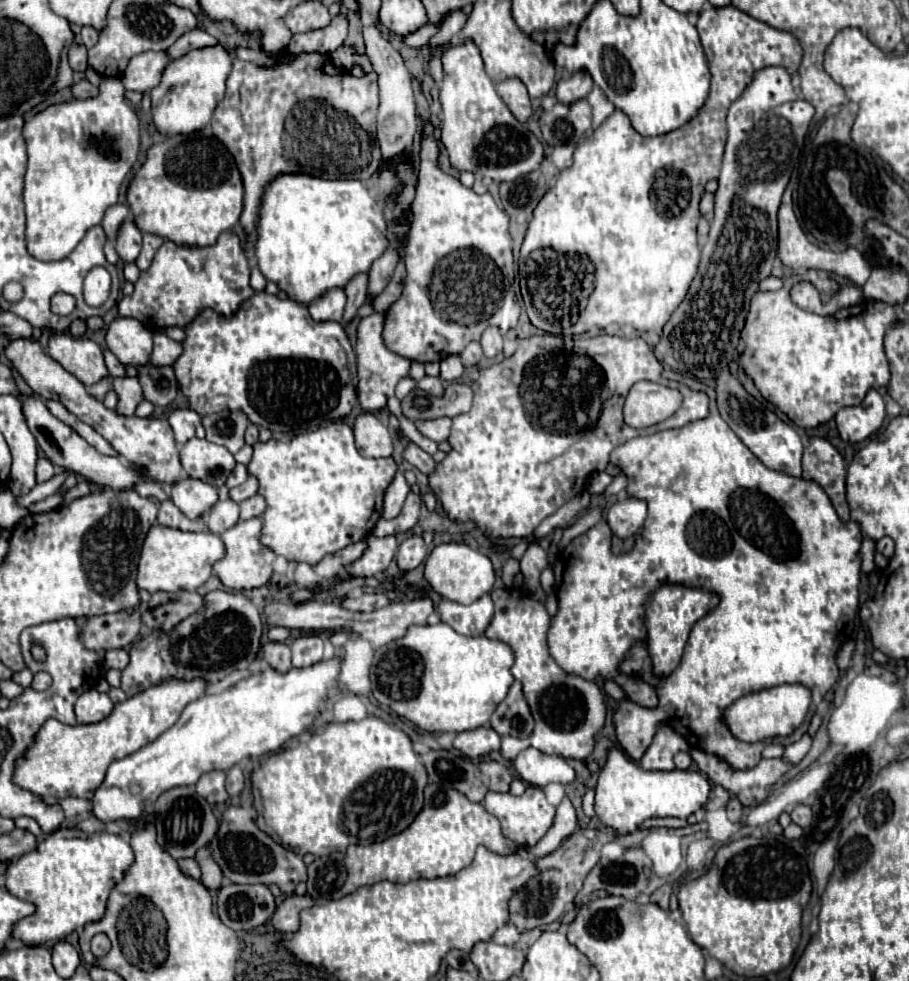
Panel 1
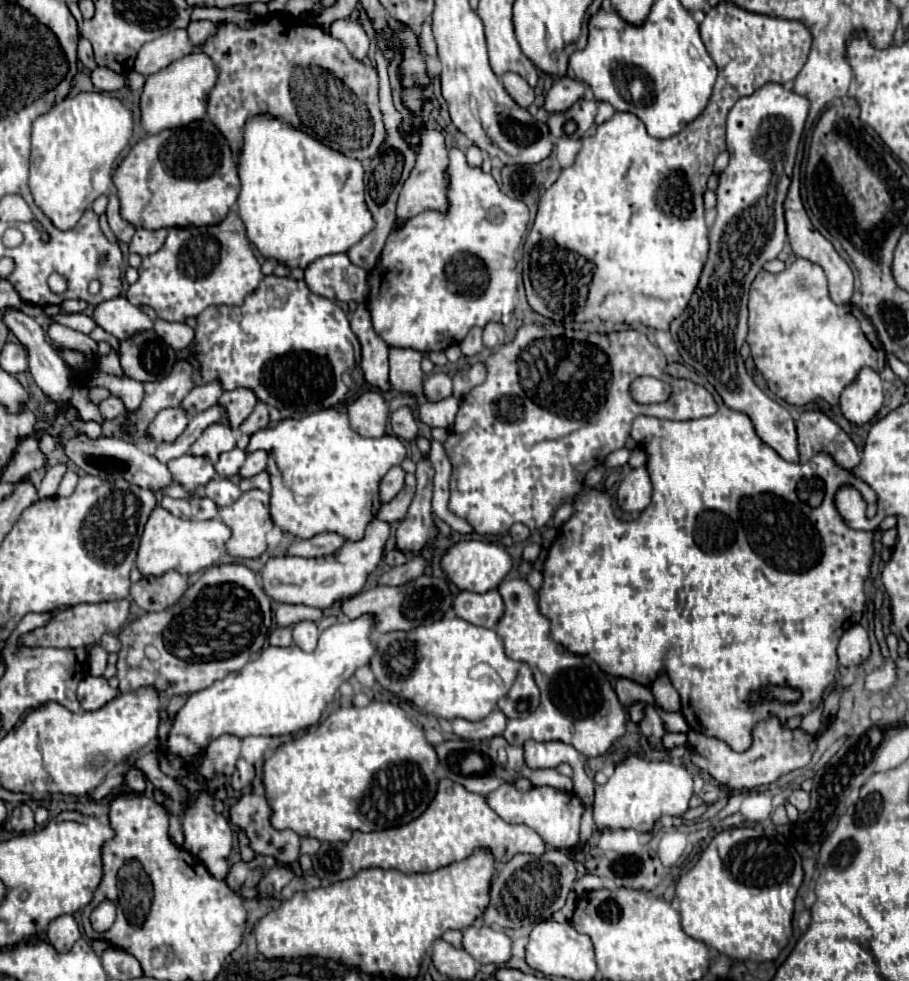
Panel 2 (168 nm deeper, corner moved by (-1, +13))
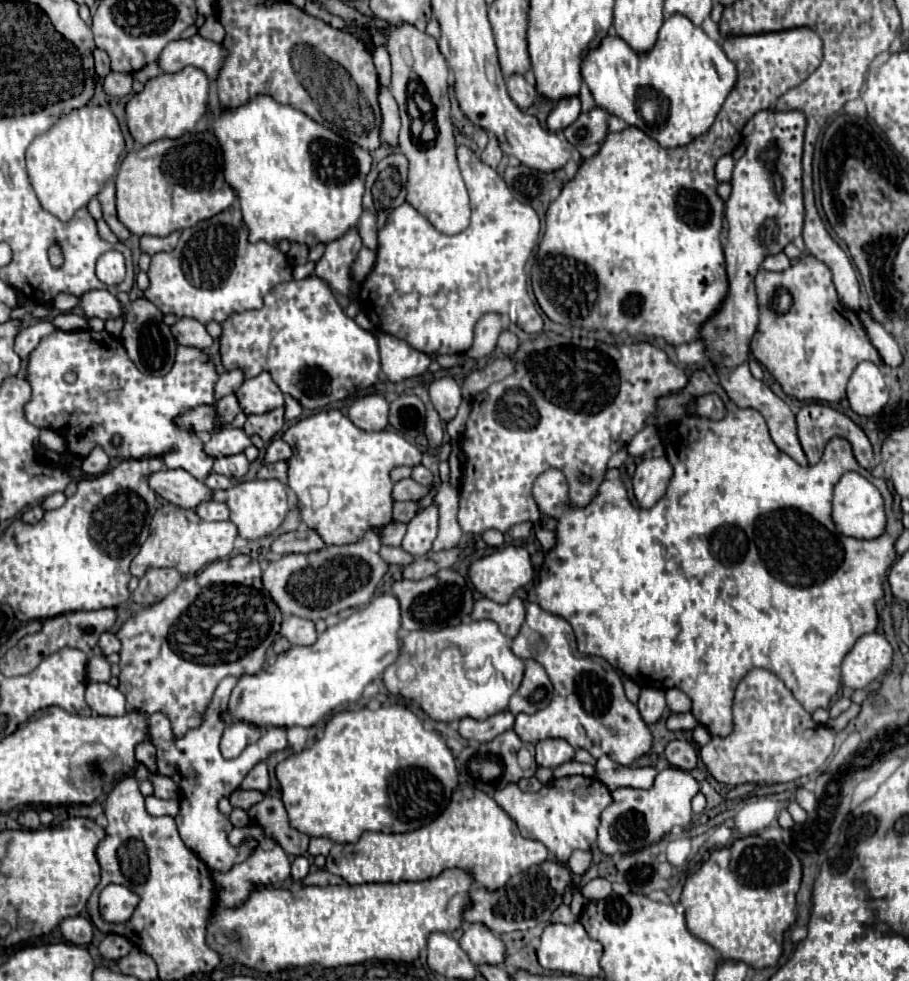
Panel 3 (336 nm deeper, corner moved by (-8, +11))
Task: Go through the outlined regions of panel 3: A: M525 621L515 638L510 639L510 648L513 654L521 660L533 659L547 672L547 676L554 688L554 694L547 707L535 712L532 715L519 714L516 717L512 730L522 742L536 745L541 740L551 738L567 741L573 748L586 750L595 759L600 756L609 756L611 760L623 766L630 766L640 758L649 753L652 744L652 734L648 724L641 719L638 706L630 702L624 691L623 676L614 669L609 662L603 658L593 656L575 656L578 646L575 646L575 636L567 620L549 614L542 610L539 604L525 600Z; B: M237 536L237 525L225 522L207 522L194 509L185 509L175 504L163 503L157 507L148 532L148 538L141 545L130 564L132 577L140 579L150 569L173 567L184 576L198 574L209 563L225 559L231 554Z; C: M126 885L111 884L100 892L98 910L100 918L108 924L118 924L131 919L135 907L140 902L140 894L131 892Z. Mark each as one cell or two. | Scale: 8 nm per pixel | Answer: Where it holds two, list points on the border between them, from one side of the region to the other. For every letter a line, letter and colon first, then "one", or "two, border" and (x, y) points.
A: one
B: one
C: one

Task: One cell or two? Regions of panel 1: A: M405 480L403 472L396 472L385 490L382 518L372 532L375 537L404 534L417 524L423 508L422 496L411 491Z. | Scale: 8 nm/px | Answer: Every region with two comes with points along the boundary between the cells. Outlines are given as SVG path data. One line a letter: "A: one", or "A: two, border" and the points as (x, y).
A: two, border (410, 490), (398, 513), (389, 519), (382, 518)

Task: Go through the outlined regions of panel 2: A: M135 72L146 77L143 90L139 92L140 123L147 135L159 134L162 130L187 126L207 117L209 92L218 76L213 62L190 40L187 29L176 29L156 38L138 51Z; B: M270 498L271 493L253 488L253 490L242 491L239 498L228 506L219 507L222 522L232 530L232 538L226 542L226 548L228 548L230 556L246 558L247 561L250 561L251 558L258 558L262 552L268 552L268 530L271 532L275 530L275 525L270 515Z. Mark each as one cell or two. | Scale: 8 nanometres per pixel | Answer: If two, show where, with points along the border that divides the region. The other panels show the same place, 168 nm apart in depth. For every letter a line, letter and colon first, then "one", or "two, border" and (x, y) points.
A: two, border (197, 50), (179, 57), (164, 68), (150, 73), (146, 77)
B: one

